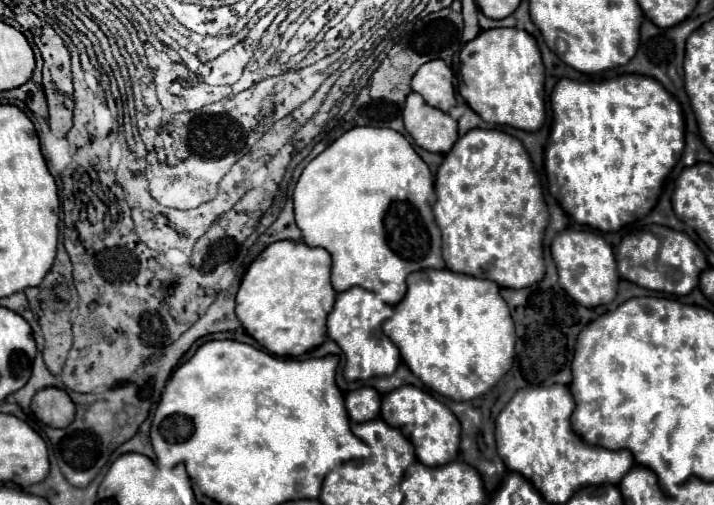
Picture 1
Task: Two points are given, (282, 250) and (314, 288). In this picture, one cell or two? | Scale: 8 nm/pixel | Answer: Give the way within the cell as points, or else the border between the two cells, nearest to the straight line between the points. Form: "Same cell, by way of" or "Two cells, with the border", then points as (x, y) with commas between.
Same cell, by way of (310, 289)

